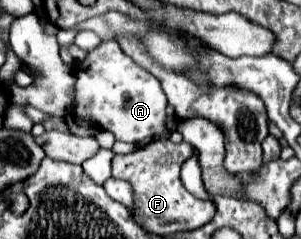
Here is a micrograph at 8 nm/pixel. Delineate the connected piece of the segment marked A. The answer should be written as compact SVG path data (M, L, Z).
M117 41L101 43L89 53L89 57L77 67L75 73L73 113L77 117L93 121L97 127L111 131L117 141L139 143L147 137L165 133L165 107L167 99L161 83L143 67L139 67L129 55L123 53Z

